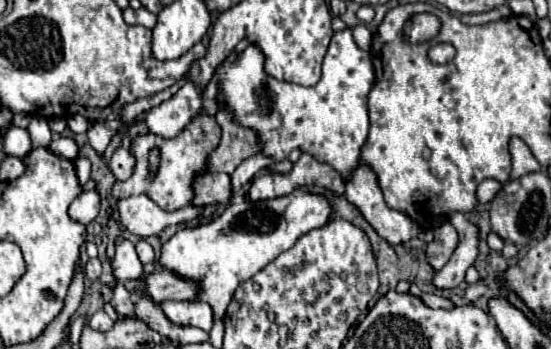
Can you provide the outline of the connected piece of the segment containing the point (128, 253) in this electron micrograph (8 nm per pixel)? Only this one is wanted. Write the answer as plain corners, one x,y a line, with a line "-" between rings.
122,240
120,244
116,244
116,256
110,266
116,282
122,282
122,284
128,280
136,280
144,272
138,260
138,254
134,250
134,244
130,240

